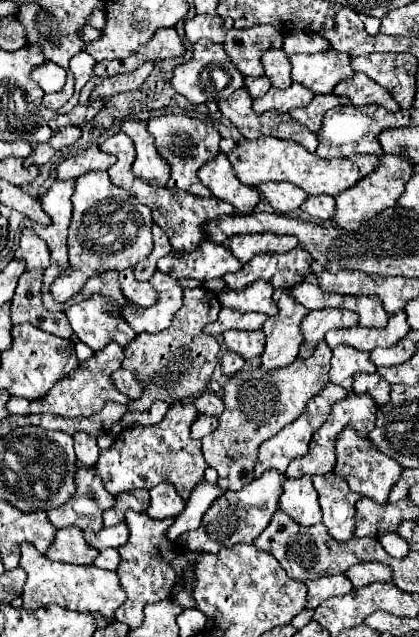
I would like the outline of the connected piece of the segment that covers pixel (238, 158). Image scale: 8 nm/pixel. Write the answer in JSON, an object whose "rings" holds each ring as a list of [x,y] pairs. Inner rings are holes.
{"rings":[[[258,138],[254,142],[246,140],[244,144],[238,144],[230,154],[228,154],[234,172],[242,184],[248,186],[258,186],[262,182],[274,180],[274,182],[292,182],[298,188],[306,190],[308,196],[320,196],[320,194],[330,194],[336,196],[348,188],[352,188],[358,180],[364,176],[372,174],[380,166],[378,156],[370,154],[358,154],[350,158],[332,158],[332,160],[322,160],[320,156],[308,152],[304,146],[298,142],[290,140],[278,140],[278,138]]]}

